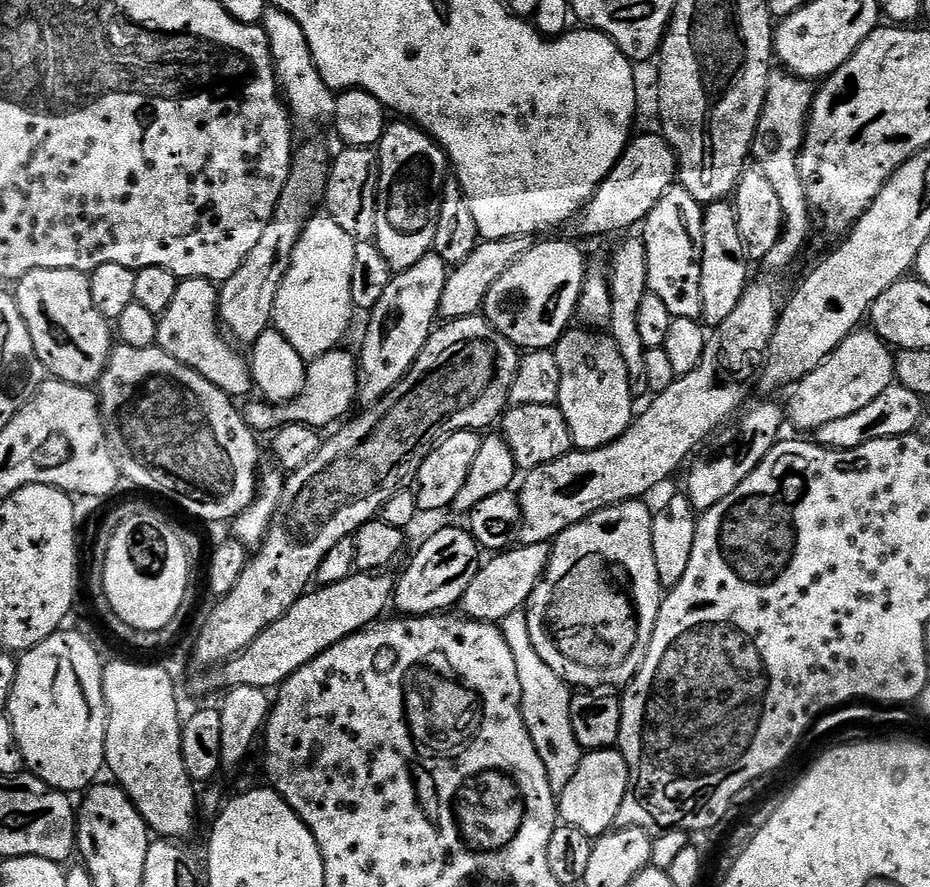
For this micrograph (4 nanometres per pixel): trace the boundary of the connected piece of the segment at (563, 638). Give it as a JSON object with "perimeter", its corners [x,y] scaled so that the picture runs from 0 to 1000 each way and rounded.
{"perimeter":[[[691,563],[674,564],[668,568],[657,568],[655,573],[645,573],[638,582],[631,582],[626,589],[622,589],[617,593],[613,593],[609,598],[604,598],[604,602],[599,604],[592,614],[594,627],[589,630],[589,640],[585,645],[585,649],[578,656],[578,661],[574,665],[574,670],[568,676],[566,682],[566,693],[568,696],[568,709],[570,710],[570,724],[574,724],[574,733],[578,733],[578,742],[583,742],[583,746],[587,746],[587,751],[591,751],[591,755],[596,755],[596,760],[600,760],[606,766],[606,770],[619,778],[662,778],[668,773],[674,773],[680,770],[680,766],[686,760],[686,755],[690,751],[690,746],[695,746],[695,737],[699,733],[699,724],[703,719],[703,706],[708,701],[708,692],[710,691],[710,682],[716,671],[715,664],[710,656],[708,647],[708,638],[703,631],[703,616],[701,614],[701,579],[702,574],[692,569]]]}

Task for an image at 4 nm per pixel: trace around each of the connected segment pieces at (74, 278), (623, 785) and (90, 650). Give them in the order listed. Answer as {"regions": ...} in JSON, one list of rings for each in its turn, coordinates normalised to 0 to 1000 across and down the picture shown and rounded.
{"regions":[[[[32,304],[16,317],[15,333],[48,421],[67,431],[102,434],[116,411],[123,374],[117,362],[101,349],[96,312],[84,304]]],[[[649,843],[645,848],[625,851],[622,868],[612,885],[600,895],[600,920],[603,926],[634,944],[649,943],[658,937],[665,913],[675,894],[677,868],[670,850],[662,843]]],[[[66,710],[59,713],[54,719],[49,719],[49,724],[45,724],[41,728],[37,728],[30,735],[25,736],[20,741],[17,751],[17,763],[15,764],[15,773],[13,781],[9,788],[8,809],[13,816],[15,823],[15,832],[19,837],[19,841],[24,846],[24,855],[26,856],[29,869],[41,876],[45,882],[49,882],[55,888],[60,888],[65,893],[74,895],[89,894],[91,891],[104,883],[103,875],[109,869],[113,869],[112,859],[112,838],[114,837],[114,818],[116,817],[116,797],[114,796],[114,787],[112,786],[112,749],[108,740],[103,736],[103,731],[89,717],[86,713],[73,713],[74,710]]]]}

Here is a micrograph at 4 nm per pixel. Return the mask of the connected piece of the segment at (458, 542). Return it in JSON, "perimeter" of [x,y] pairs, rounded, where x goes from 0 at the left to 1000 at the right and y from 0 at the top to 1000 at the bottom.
{"perimeter":[[[502,594],[499,595],[473,595],[447,623],[443,627],[443,632],[434,640],[430,654],[424,658],[424,681],[430,684],[435,696],[445,694],[463,694],[466,692],[477,692],[483,688],[489,687],[494,682],[495,675],[501,670],[501,665],[505,661],[505,656],[510,656],[510,652],[514,647],[518,635],[518,619],[506,599]]]}

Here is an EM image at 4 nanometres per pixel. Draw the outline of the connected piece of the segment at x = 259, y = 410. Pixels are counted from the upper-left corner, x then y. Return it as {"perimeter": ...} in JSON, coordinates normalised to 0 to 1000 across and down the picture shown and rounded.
{"perimeter":[[[370,396],[353,397],[334,407],[330,411],[328,437],[317,451],[300,458],[278,453],[269,457],[267,461],[263,459],[260,464],[263,476],[276,488],[284,489],[300,483],[302,478],[332,478],[334,483],[348,485],[352,478],[360,474],[369,475],[375,468],[373,464],[377,462],[378,454],[382,457],[385,451],[385,406],[380,398],[377,401]]]}

